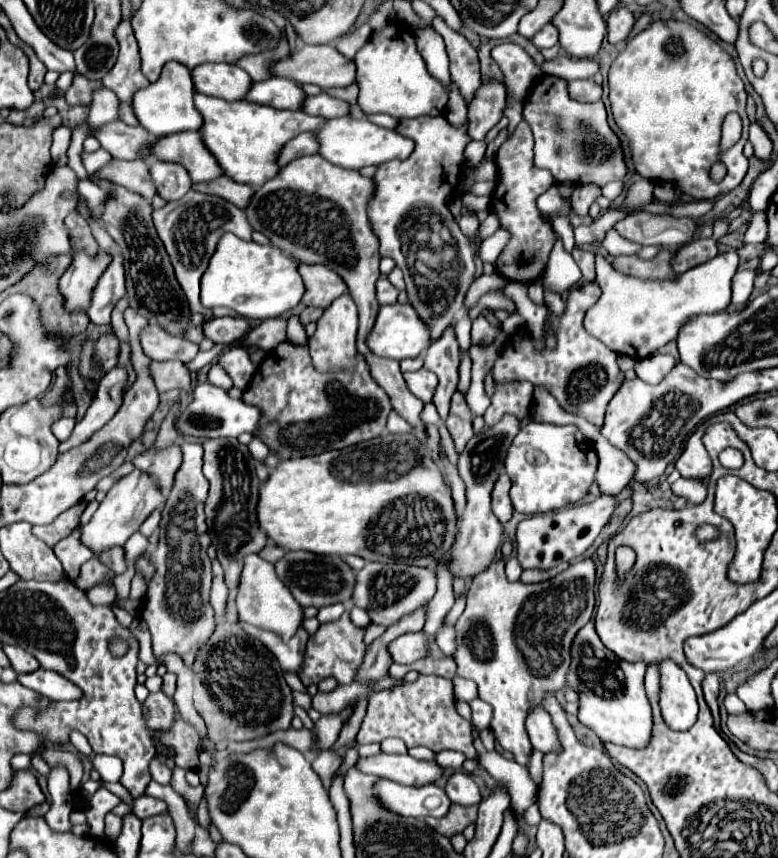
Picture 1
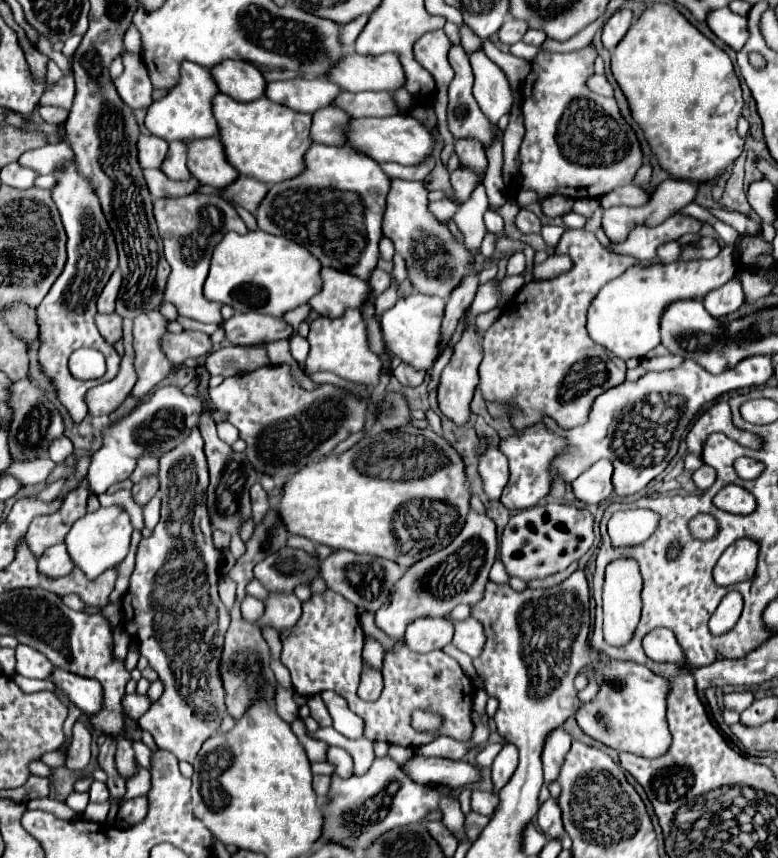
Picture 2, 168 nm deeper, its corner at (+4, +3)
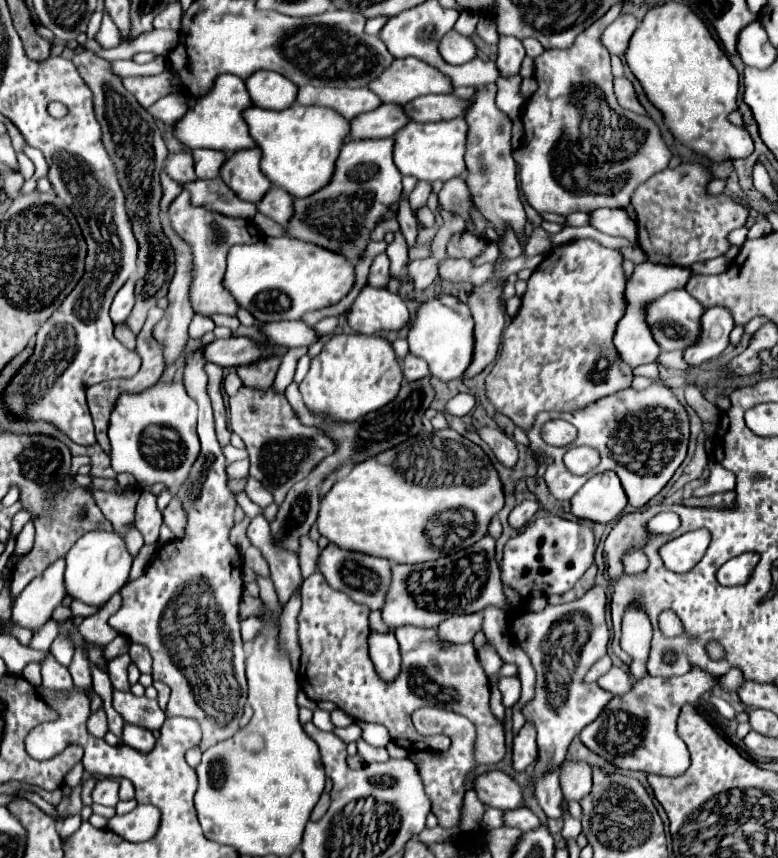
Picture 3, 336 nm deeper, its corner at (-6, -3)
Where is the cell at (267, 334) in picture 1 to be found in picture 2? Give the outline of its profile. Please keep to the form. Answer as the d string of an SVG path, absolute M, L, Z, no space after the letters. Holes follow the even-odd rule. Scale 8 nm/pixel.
M304 304L304 306L298 306L298 308L294 308L294 310L290 310L290 312L284 314L284 320L294 328L292 335L297 333L298 326L308 318L310 312L312 312L312 306L310 304Z

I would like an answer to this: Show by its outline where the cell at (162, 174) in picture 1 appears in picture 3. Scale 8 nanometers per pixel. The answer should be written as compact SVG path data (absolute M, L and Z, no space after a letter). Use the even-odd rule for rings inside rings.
M192 150L192 158L194 158L194 172L198 176L198 180L208 180L208 178L216 178L220 164L224 164L224 156L222 152L216 150Z

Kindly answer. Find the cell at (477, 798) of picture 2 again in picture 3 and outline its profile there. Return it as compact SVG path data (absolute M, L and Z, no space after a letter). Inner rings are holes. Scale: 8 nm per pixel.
M514 808L514 810L504 810L502 812L502 818L504 818L504 824L506 826L514 826L514 828L520 828L522 832L526 830L532 830L536 826L540 826L540 820L534 812L530 812L528 808Z

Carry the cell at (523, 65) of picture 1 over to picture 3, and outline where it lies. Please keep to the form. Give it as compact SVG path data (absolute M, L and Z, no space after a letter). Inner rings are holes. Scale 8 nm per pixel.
M462 10L460 18L458 18L456 26L454 26L454 30L460 32L462 36L466 36L466 38L472 38L476 34L476 24L478 24L478 16L474 12Z

